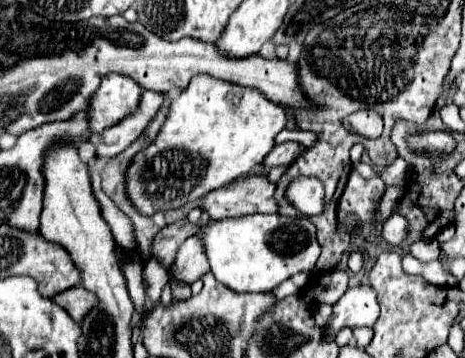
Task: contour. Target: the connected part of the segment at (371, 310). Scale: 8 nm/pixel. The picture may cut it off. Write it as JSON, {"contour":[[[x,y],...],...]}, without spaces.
{"contour":[[[369,285],[347,289],[345,295],[333,305],[333,315],[325,325],[325,339],[333,341],[343,327],[373,327],[379,317],[379,305]]]}

